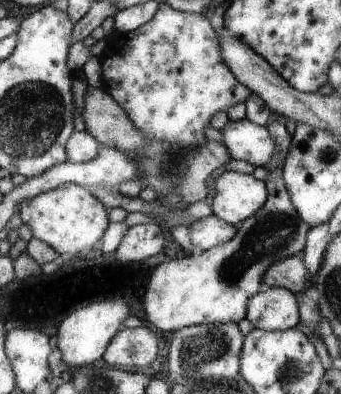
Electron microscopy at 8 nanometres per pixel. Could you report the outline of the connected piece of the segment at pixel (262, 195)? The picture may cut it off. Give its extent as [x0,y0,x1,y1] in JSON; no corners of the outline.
[212,171,269,228]

